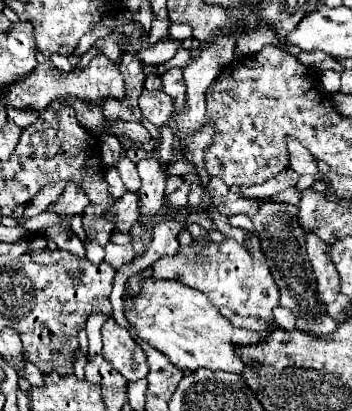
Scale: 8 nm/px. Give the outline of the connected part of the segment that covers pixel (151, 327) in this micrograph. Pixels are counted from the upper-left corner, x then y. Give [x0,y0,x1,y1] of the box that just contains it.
[125,277,281,375]

